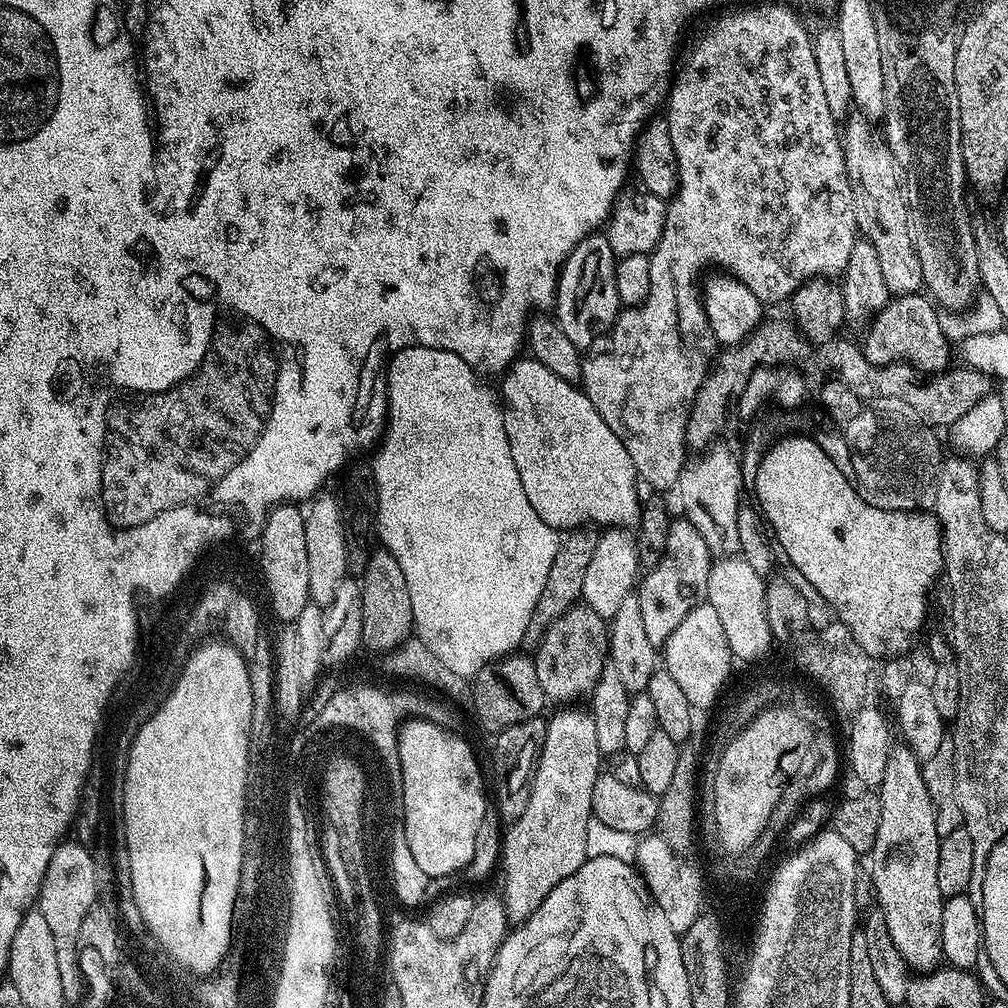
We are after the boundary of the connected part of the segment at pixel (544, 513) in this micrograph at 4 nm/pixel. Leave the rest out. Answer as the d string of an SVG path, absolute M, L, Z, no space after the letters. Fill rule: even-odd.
M533 358L524 359L513 360L507 372L503 373L502 400L510 454L522 482L522 490L526 490L530 506L534 506L534 514L538 514L546 526L557 530L575 530L581 526L635 529L640 523L642 495L636 489L636 467L634 462L630 462L630 454L626 454L626 446L622 446L618 434L602 422L602 414L594 410L594 402L590 402L588 395L575 383L563 381Z

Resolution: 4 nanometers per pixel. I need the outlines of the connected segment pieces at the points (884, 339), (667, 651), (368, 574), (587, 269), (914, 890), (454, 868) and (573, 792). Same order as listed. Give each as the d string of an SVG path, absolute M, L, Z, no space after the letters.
M924 294L889 299L888 305L867 325L868 333L862 341L864 356L871 364L912 364L929 374L945 371L952 352L948 349L948 336L940 325L939 314L937 305Z
M701 602L682 618L678 630L670 634L662 649L662 667L678 682L682 694L686 694L686 702L694 710L708 708L720 696L728 675L732 672L734 657L726 642L726 633L722 630L722 621L718 618L714 606Z
M386 550L373 551L362 577L362 644L365 649L383 654L392 652L409 639L414 632L410 590L406 590L406 578L398 558Z
M593 234L578 242L560 266L560 276L556 279L554 319L579 350L591 349L596 331L599 328L611 329L621 314L622 305L616 285L617 259L614 250L610 250L607 235Z
M897 743L886 758L886 774L882 774L882 782L878 789L880 805L882 806L882 818L876 831L876 841L872 844L870 859L872 859L872 876L870 875L870 884L874 889L874 900L877 900L878 910L886 918L886 926L890 930L890 938L894 938L894 946L898 946L898 954L908 963L909 969L913 973L923 974L932 971L933 968L941 967L944 960L944 951L942 950L942 910L946 897L942 890L938 890L938 850L940 849L940 835L936 829L936 811L934 802L930 802L930 794L926 794L926 782L922 778L922 762L908 749L907 744Z
M408 718L405 719L404 722L401 724L399 729L399 736L397 738L397 746L398 746L398 758L401 759L401 774L402 774L402 790L404 791L404 824L405 824L405 832L406 832L406 841L407 845L410 846L410 854L414 854L414 862L418 862L418 867L422 869L422 874L426 874L429 877L434 876L442 876L442 875L448 875L455 877L457 874L463 873L465 871L465 868L467 867L468 863L474 858L476 854L476 846L478 843L478 837L481 835L482 829L480 827L484 824L484 811L487 810L487 808L490 808L490 804L488 801L488 804L486 801L484 801L484 784L486 788L486 780L484 777L484 780L482 777L480 777L480 764L478 761L476 761L476 756L474 753L472 753L472 748L470 745L467 744L466 741L463 740L460 736L455 736L457 734L451 727L444 727L443 724L438 724L430 719L419 719L419 718Z
M564 706L553 716L547 717L548 729L546 730L546 738L542 746L542 754L536 763L536 773L532 779L532 788L528 791L528 801L522 810L522 818L518 818L518 822L507 825L506 831L502 836L502 870L504 868L504 892L502 891L502 899L504 901L504 909L508 915L508 923L512 926L519 926L530 918L530 914L534 914L534 910L538 910L538 906L542 906L542 902L546 902L546 894L550 894L550 890L554 890L554 886L558 886L558 882L562 882L566 878L570 878L570 874L574 874L578 870L578 866L582 866L584 861L588 859L586 854L586 826L588 821L593 819L592 799L594 798L594 782L602 775L602 757L598 750L598 738L594 734L594 718L591 711L580 709L580 706Z

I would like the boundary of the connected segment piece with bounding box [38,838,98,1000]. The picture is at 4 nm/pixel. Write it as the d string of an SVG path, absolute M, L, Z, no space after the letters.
M75 838L65 839L57 844L50 858L50 866L46 870L44 880L40 884L38 910L42 918L46 918L46 926L50 926L50 934L55 937L56 951L60 961L60 972L63 976L64 988L70 1000L80 993L80 977L77 976L75 957L76 932L83 919L84 912L91 910L98 903L96 893L97 875L94 874L95 859Z

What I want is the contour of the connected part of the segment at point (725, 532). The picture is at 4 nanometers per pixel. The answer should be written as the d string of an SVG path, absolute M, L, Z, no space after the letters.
M713 442L699 453L697 460L689 459L685 463L678 493L680 492L680 504L684 507L683 519L689 520L702 534L706 546L712 551L713 557L727 558L739 553L738 542L738 510L742 503L740 492L745 491L743 474L740 469L740 457L734 451L731 452L721 442Z

